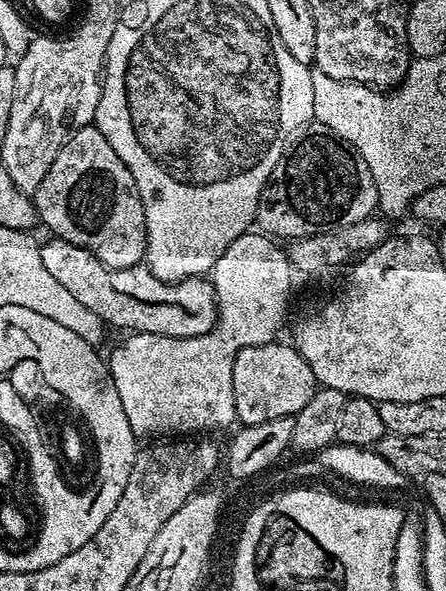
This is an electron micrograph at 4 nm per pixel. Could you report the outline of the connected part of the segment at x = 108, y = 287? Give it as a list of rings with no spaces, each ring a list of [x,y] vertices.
[[[49,237],[47,241],[45,239],[40,246],[44,268],[80,305],[97,314],[110,328],[122,327],[125,333],[191,338],[207,334],[217,319],[217,299],[208,278],[164,283],[149,271],[148,266],[138,265],[127,269],[108,267],[82,247],[56,237]]]

